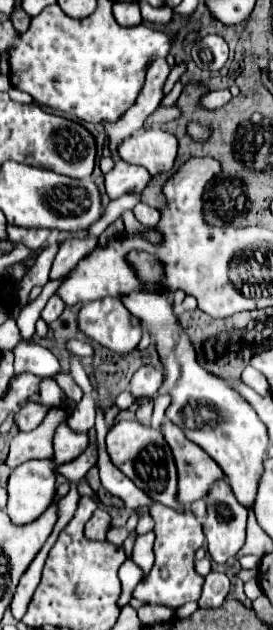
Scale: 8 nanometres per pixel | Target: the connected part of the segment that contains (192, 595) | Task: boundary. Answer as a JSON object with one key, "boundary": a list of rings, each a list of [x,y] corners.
{"boundary":[[[158,502],[152,504],[152,518],[156,522],[156,526],[154,526],[154,532],[156,532],[156,542],[154,542],[156,562],[154,562],[154,570],[150,570],[146,580],[142,580],[136,586],[134,598],[142,600],[142,602],[146,600],[146,602],[164,604],[164,606],[176,610],[182,604],[200,598],[200,590],[202,590],[204,580],[194,570],[194,554],[204,544],[202,526],[200,526],[198,518],[192,514],[190,508],[184,508],[184,512],[178,512],[174,508],[158,504]]]}

